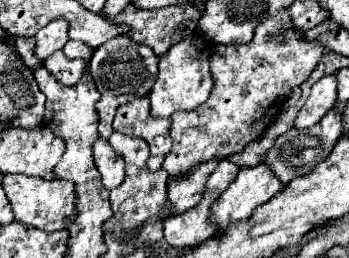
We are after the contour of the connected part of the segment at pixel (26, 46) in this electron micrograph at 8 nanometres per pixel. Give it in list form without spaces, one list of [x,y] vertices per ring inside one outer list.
[[[16,38],[16,50],[20,52],[20,58],[26,66],[30,66],[32,70],[36,70],[40,66],[38,58],[32,56],[32,48],[34,48],[34,38]]]

